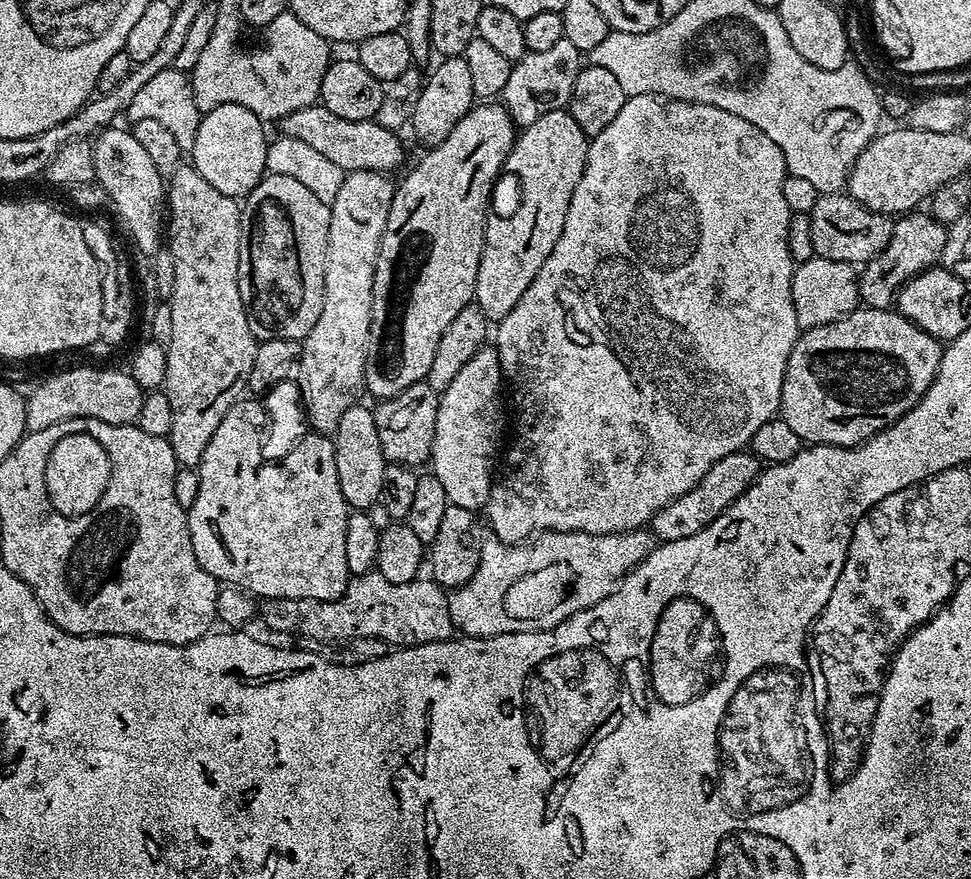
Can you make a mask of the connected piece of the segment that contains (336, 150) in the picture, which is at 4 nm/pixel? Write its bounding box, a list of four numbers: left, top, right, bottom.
[278,102,404,174]

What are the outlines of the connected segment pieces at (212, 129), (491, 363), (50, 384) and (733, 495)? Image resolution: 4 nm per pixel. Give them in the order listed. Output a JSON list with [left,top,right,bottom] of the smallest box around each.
[[190,105,269,198],[430,346,504,512],[24,368,145,432],[650,450,762,541]]

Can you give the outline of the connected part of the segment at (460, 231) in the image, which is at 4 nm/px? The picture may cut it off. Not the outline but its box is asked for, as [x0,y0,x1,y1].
[364,103,518,398]

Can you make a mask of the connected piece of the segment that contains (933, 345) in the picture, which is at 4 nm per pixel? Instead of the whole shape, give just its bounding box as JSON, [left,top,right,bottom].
[778,306,942,448]

